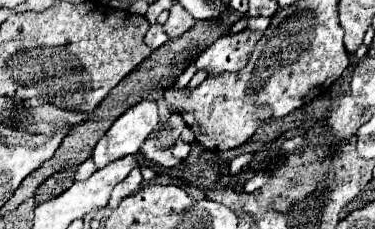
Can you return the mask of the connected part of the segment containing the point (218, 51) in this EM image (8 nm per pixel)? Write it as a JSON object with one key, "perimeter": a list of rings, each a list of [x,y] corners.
{"perimeter":[[[239,32],[235,36],[223,36],[197,56],[195,66],[205,68],[209,74],[237,72],[247,64],[247,58],[253,52],[253,46],[259,38],[261,32]]]}

